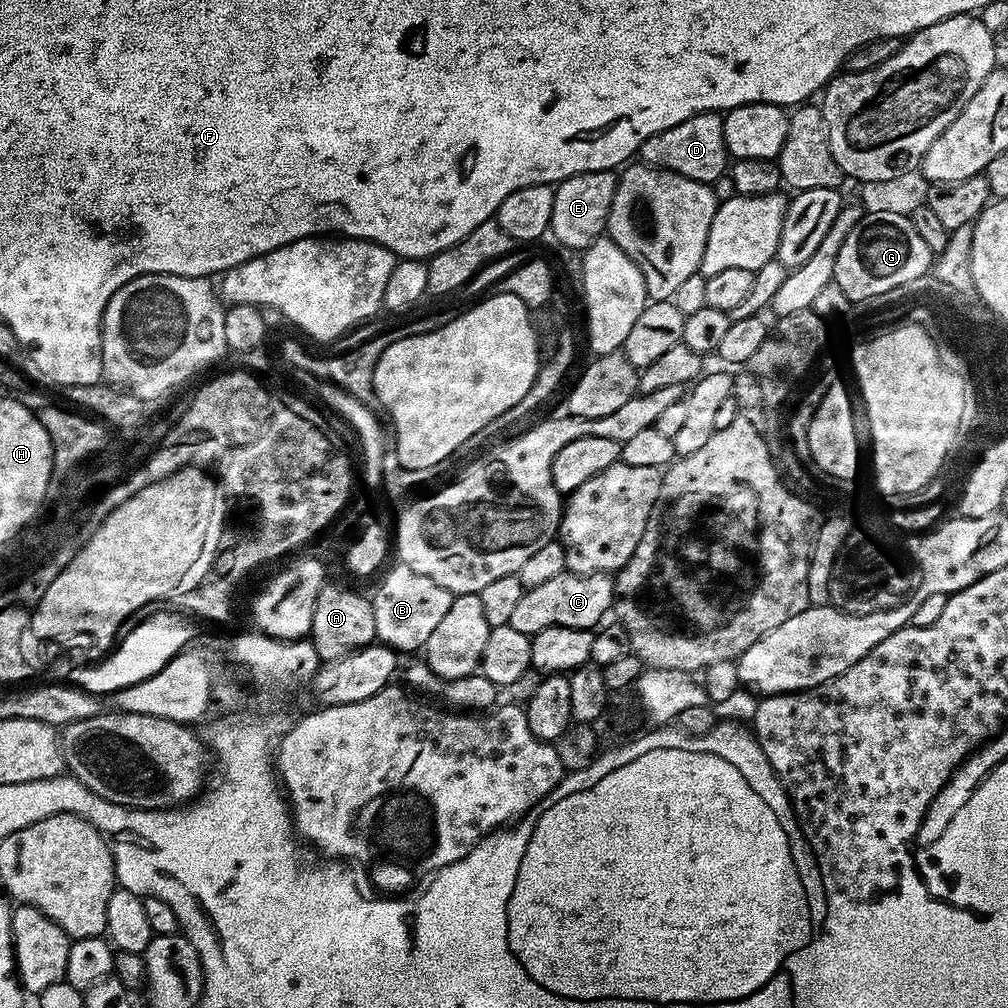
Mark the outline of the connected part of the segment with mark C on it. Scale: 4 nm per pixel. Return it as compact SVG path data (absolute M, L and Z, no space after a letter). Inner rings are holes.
M566 570L558 574L558 578L550 578L550 582L542 582L542 586L527 589L522 602L518 602L514 614L510 614L508 624L514 626L514 630L529 637L555 624L592 630L601 623L599 620L607 612L609 615L613 604L614 580L611 575L599 572L589 576L577 576L575 572Z

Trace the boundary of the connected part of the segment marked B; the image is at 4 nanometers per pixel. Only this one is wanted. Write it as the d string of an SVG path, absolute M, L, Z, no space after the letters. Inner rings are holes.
M396 562L384 576L376 596L371 597L374 610L374 630L376 640L397 653L423 649L424 644L434 634L438 622L450 610L453 594L442 586L430 582L430 578L414 574L410 566Z

